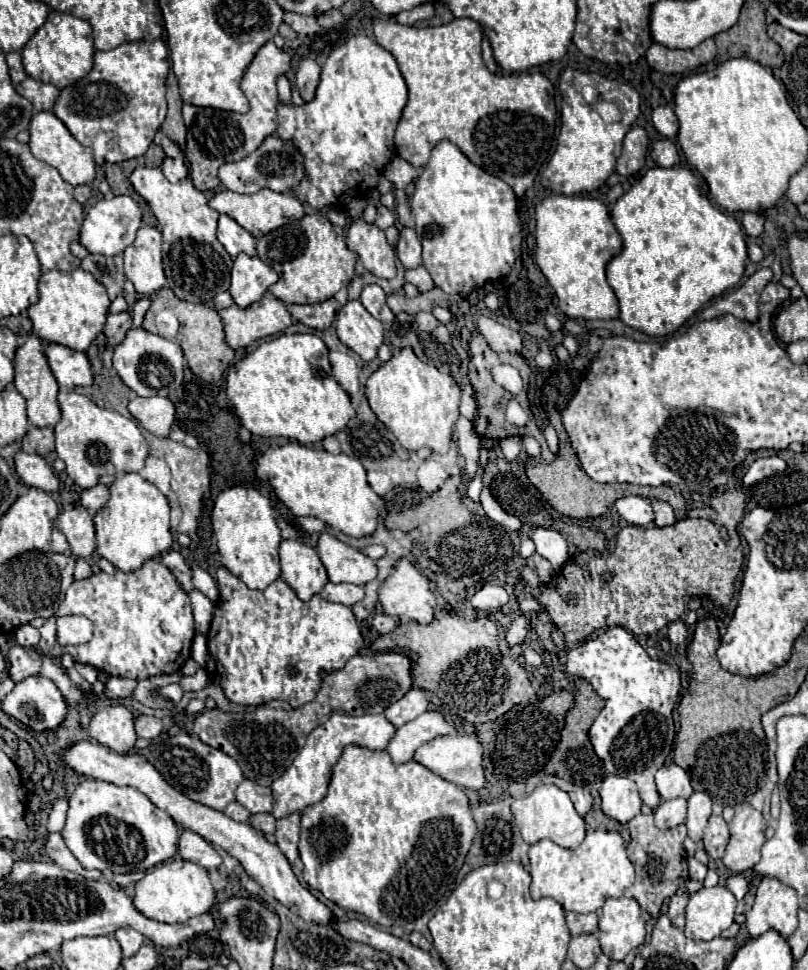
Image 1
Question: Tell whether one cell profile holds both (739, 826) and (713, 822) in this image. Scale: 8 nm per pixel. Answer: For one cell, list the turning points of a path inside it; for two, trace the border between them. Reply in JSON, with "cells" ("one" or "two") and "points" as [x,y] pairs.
{"cells":"two","points":[[719,862],[722,860],[722,857],[724,857],[726,847],[729,843],[729,824]]}

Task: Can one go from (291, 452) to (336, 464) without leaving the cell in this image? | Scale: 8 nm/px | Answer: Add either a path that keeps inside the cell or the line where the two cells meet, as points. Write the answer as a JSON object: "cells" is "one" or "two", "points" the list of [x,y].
{"cells":"one","points":[[326,458]]}

